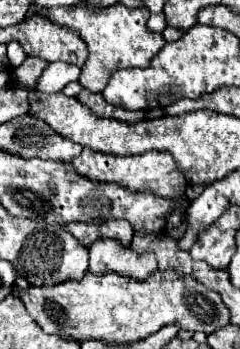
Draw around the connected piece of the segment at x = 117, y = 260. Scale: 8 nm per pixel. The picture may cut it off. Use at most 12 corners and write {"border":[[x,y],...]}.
{"border":[[119,241],[89,247],[89,271],[145,279],[157,269],[153,253],[133,253]]}

